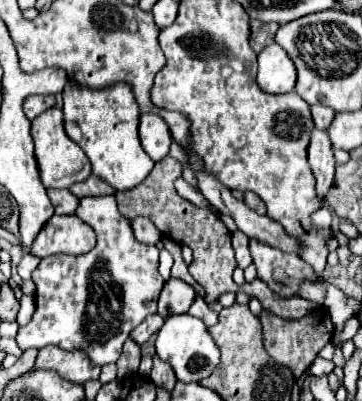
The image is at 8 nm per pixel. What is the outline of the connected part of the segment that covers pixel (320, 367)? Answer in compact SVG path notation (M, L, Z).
M317 358L311 368L309 368L309 374L311 376L327 376L331 370L335 368L335 364L331 360L323 360L323 358Z

